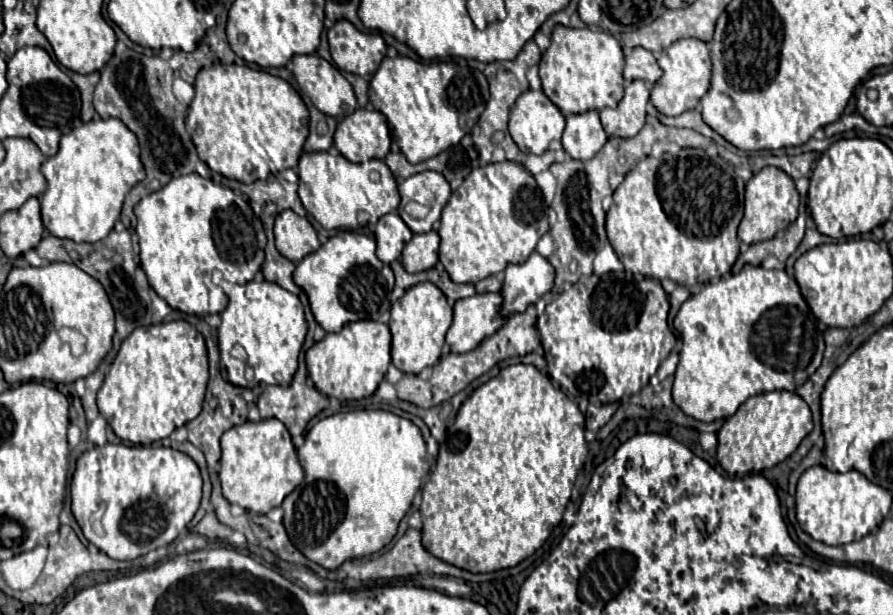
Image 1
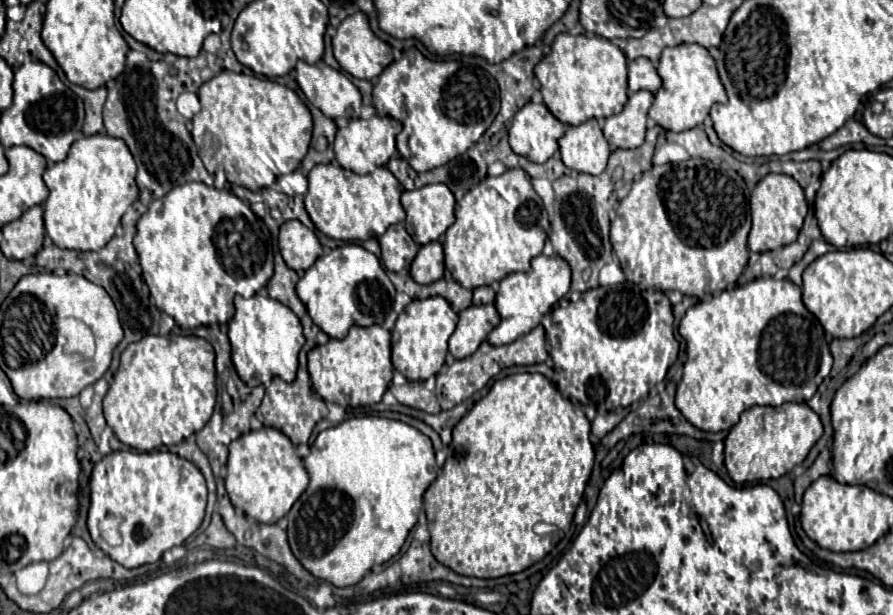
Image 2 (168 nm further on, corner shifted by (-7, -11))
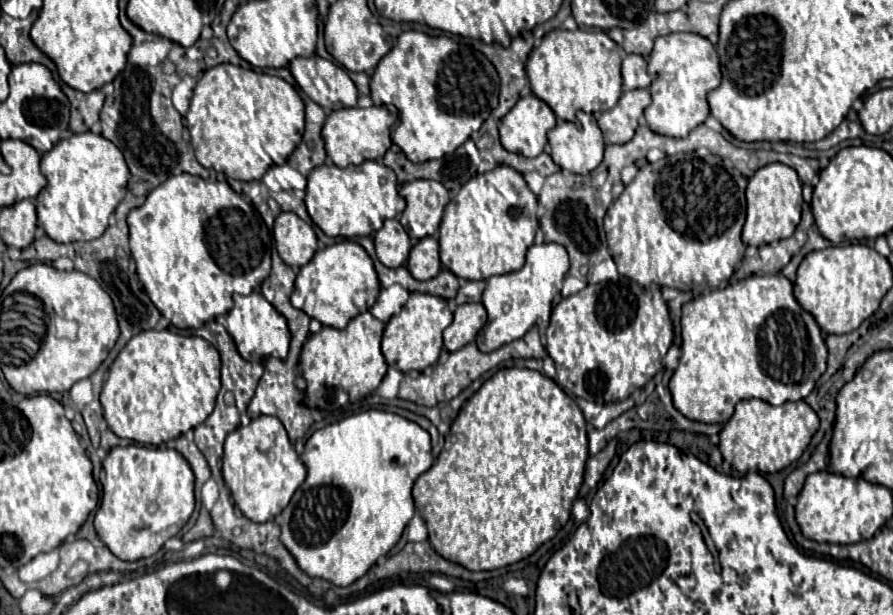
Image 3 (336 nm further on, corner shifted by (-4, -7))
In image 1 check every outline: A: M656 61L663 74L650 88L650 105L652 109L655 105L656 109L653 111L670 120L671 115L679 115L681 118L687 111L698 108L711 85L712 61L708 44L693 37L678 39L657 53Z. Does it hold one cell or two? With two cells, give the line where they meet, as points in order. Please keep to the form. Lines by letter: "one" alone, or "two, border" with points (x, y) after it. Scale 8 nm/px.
A: one

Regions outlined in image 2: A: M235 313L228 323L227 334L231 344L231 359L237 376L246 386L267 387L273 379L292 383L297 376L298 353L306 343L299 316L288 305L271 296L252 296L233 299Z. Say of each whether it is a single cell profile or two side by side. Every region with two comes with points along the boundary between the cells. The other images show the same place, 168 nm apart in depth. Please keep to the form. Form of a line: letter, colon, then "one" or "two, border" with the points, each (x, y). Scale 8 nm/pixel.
A: one

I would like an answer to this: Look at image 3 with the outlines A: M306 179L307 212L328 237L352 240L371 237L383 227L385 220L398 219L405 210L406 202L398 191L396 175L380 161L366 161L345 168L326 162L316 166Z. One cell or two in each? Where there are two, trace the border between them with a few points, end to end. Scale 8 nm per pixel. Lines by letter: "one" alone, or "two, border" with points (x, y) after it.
A: one

